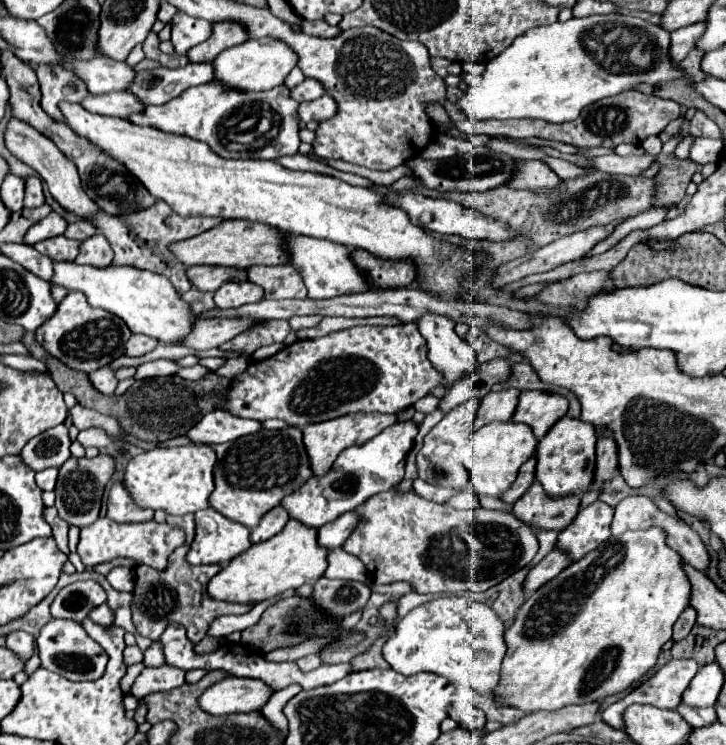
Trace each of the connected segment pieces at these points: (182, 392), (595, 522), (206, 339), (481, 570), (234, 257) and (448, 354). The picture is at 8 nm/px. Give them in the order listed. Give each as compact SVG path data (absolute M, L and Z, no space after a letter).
M26 333L22 343L28 347L32 357L36 357L38 361L42 361L48 367L48 371L60 391L72 393L82 407L100 411L104 415L112 415L114 419L118 419L122 433L136 437L140 441L150 441L150 443L152 441L168 441L168 439L184 435L184 431L190 431L190 427L194 427L206 413L220 409L224 405L226 389L230 387L230 379L220 377L216 373L208 373L206 377L202 377L198 381L186 381L178 375L168 375L162 379L134 381L134 385L120 397L118 395L102 395L100 391L94 391L94 385L90 383L86 373L74 371L74 369L66 367L64 363L60 363L58 359L54 359L50 353L46 353L36 343L34 333Z
M602 501L582 507L572 525L568 525L558 535L558 547L568 551L574 561L584 557L588 551L596 549L602 541L610 537L610 523L614 519L614 509Z
M198 319L194 321L194 329L190 329L190 335L182 339L182 345L194 351L208 351L254 327L256 321L258 319Z
M392 487L382 495L372 495L366 503L356 507L354 513L358 515L358 525L342 549L360 557L376 583L410 581L418 593L486 591L526 567L538 553L538 539L532 527L518 521L512 513L482 509L482 521L476 521L472 509L462 511L422 499L420 495L414 495L414 489L400 491L398 487Z
M222 221L220 225L196 235L194 239L184 239L182 243L172 243L170 251L174 257L190 265L224 265L234 269L246 269L252 265L280 265L288 261L288 253L280 241L280 231L274 227L266 227L262 223L250 221Z
M426 313L418 321L418 331L428 343L428 359L438 371L444 373L446 387L450 387L462 375L468 375L476 367L474 349L456 335L456 323L446 315Z

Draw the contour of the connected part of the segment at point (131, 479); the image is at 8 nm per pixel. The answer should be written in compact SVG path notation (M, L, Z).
M208 445L150 449L130 457L122 483L134 499L134 505L142 509L162 509L166 515L188 515L208 507L208 497L214 491L214 463L216 455Z

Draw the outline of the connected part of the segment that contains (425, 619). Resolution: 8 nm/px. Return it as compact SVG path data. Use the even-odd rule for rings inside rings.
M440 597L434 601L428 601L416 609L412 609L396 627L396 633L384 643L382 655L390 663L390 667L406 677L416 675L420 671L436 673L442 677L452 679L454 683L468 685L476 691L482 691L486 697L490 697L490 691L498 687L498 675L500 675L500 663L506 655L506 643L504 643L504 623L494 615L494 611L484 605L476 603L468 597Z

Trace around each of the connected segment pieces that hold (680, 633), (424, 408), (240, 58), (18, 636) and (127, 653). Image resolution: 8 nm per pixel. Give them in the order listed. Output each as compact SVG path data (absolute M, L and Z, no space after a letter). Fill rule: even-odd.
M688 607L688 609L678 617L678 621L674 623L674 635L672 635L672 639L674 639L674 641L684 639L684 637L690 633L690 629L694 627L694 623L696 623L696 611L694 611L694 607Z
M426 395L426 397L422 397L418 403L414 403L414 409L416 411L422 411L422 413L432 413L434 409L438 407L438 399L436 397L432 397L432 395Z
M248 39L242 45L222 51L218 59L214 59L214 77L226 87L236 87L240 91L266 91L282 85L296 63L298 59L294 51L286 47L286 43L278 43L278 39Z
M12 631L6 637L6 647L12 649L14 653L22 655L22 659L30 659L32 647L34 647L34 637L26 631Z
M134 645L134 647L126 647L126 649L124 649L124 663L126 663L126 665L142 663L142 651L140 651L138 645Z

